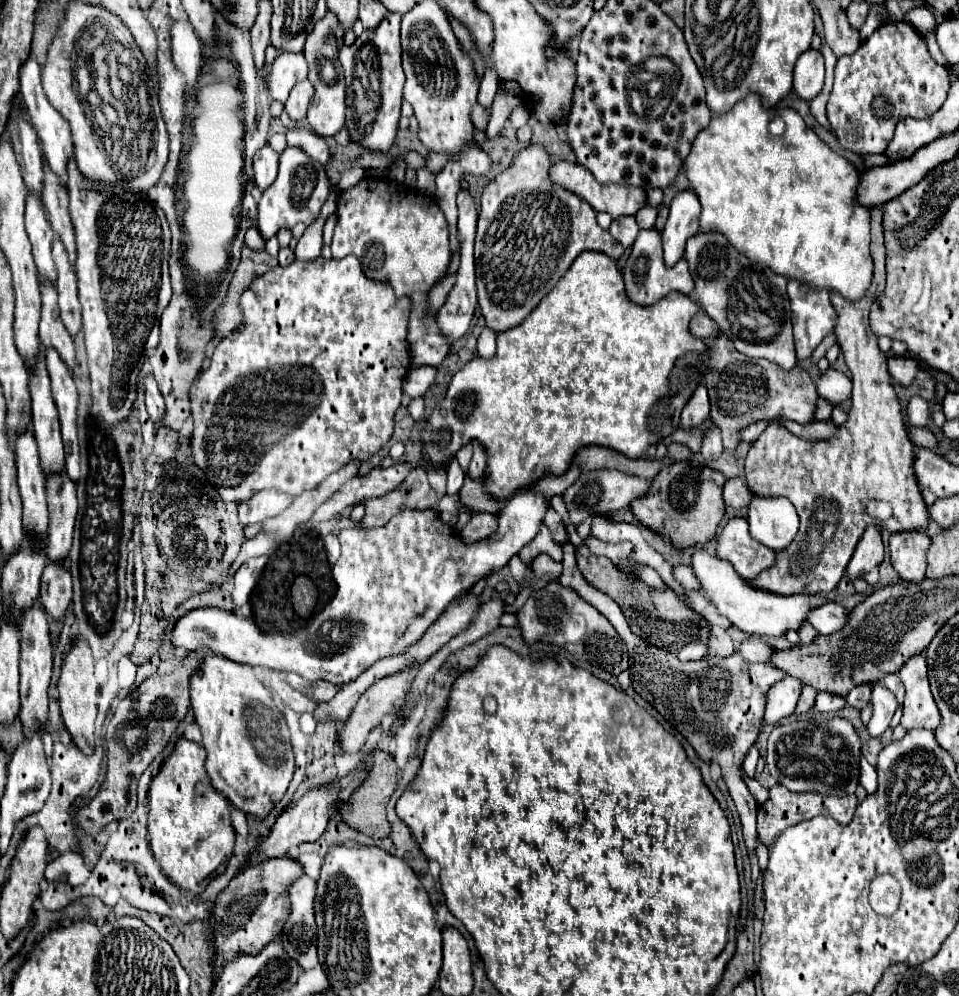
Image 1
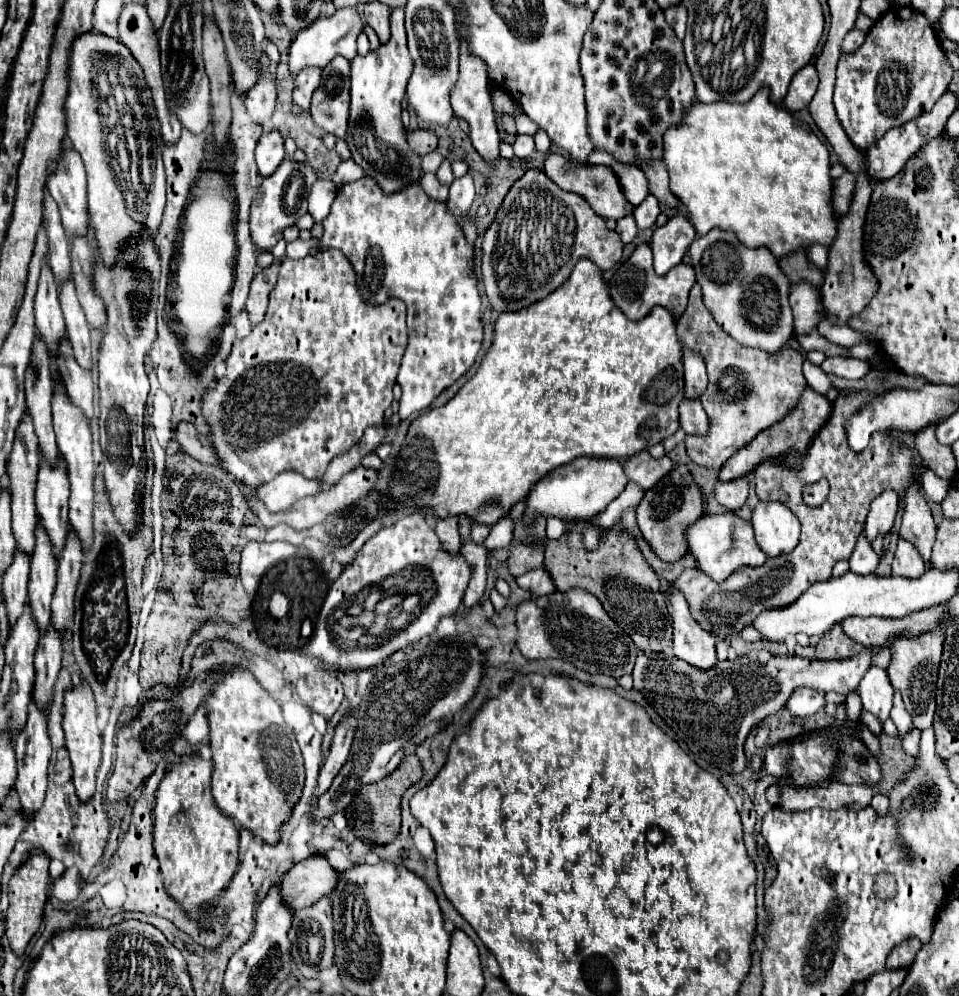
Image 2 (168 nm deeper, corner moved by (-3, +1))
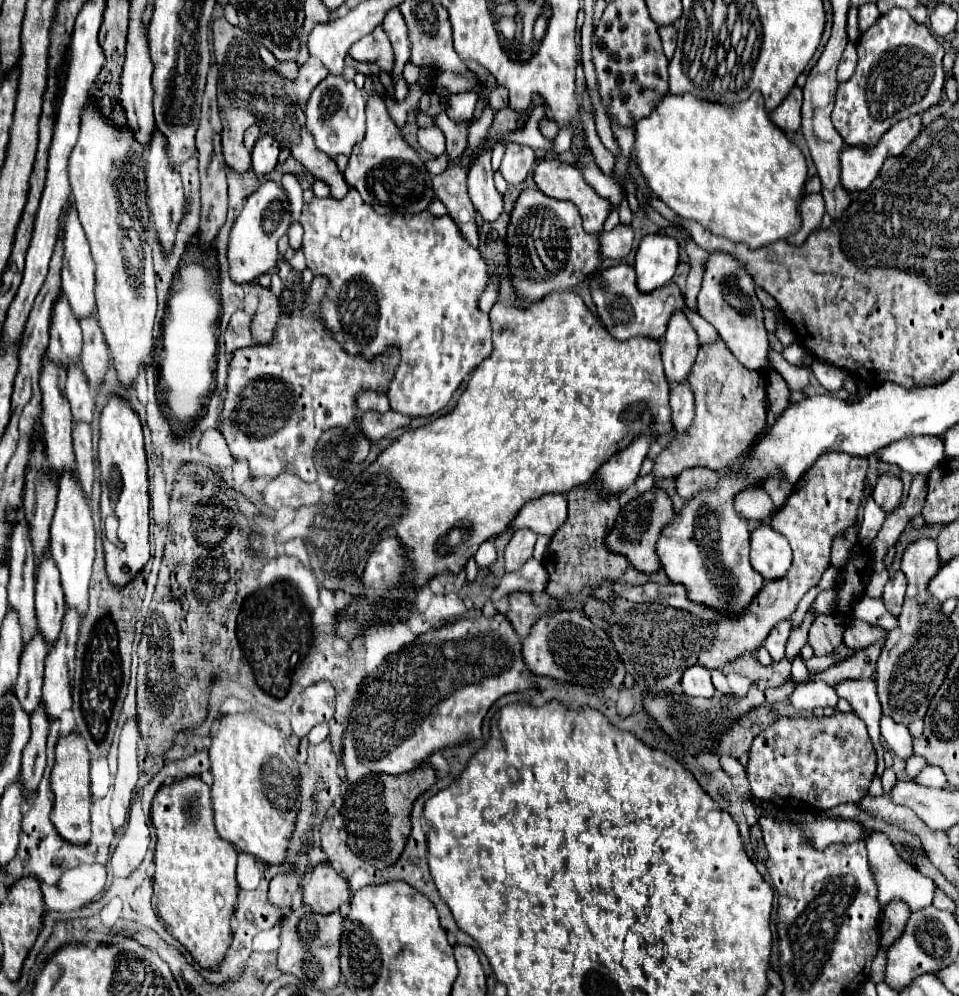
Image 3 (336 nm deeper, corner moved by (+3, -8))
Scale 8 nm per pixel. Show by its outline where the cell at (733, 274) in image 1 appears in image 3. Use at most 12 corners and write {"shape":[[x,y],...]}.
{"shape":[[710,253],[698,315],[748,367],[768,373],[754,279]]}

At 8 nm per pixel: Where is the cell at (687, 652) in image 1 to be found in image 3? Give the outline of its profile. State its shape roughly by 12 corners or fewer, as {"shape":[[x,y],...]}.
{"shape":[[688,667],[680,683],[690,697],[712,699],[716,689],[706,667]]}

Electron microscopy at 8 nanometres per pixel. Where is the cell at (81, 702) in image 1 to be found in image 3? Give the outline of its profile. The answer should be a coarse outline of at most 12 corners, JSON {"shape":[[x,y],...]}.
{"shape":[[60,737],[50,773],[58,835],[90,841],[90,755]]}

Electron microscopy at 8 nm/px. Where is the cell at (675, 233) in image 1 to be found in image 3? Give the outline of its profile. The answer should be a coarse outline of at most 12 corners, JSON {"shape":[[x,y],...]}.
{"shape":[[646,235],[636,251],[638,291],[666,285],[678,241]]}

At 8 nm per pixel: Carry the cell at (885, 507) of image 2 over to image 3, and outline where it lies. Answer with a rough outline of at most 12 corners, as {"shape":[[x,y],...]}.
{"shape":[[880,475],[872,497],[890,513],[900,503],[902,479]]}

